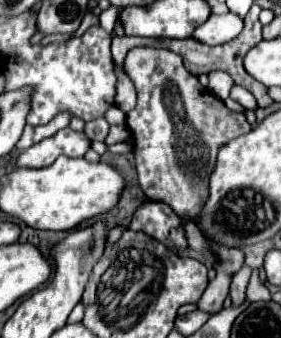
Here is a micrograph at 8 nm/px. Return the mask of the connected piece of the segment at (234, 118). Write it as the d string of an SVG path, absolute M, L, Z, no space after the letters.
M131 48L125 56L125 72L137 90L137 106L127 114L127 126L133 136L139 186L147 198L161 200L179 216L195 220L199 204L207 198L207 178L215 166L217 148L247 134L251 126L243 114L231 112L215 94L209 94L171 50Z

